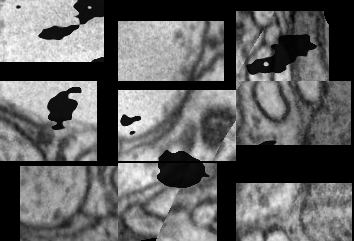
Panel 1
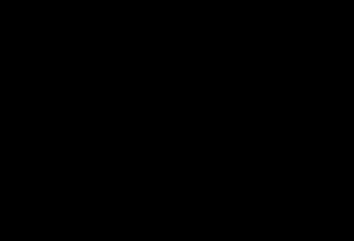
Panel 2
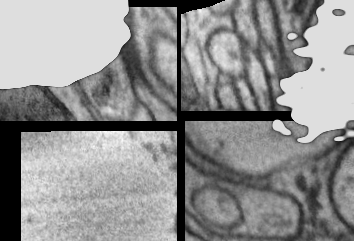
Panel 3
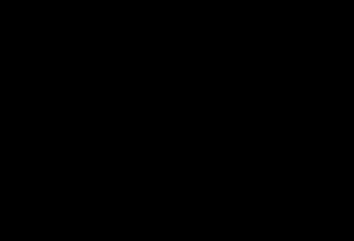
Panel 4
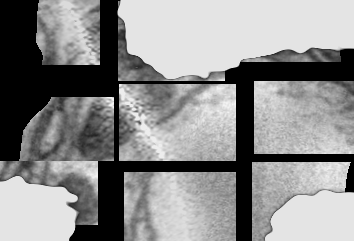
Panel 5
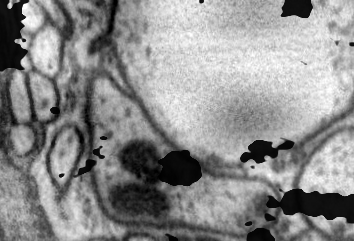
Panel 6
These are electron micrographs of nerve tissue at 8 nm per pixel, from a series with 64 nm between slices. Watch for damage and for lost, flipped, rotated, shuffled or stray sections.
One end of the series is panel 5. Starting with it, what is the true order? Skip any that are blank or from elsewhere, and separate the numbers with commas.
5, 6, 1, 3

